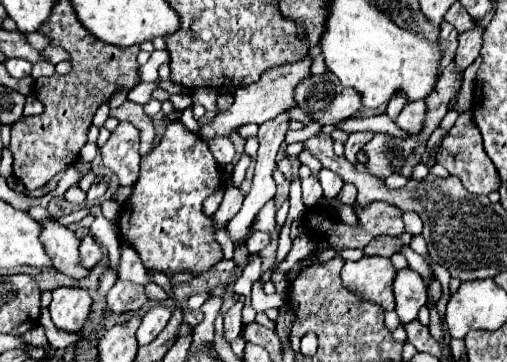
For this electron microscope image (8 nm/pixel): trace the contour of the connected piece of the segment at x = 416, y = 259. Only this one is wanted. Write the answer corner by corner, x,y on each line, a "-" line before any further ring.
404,245
401,248
400,253
405,256
410,268
420,274
420,276
423,278
426,288
428,289
430,277
433,276
430,265
423,259
421,255
414,252
409,245

